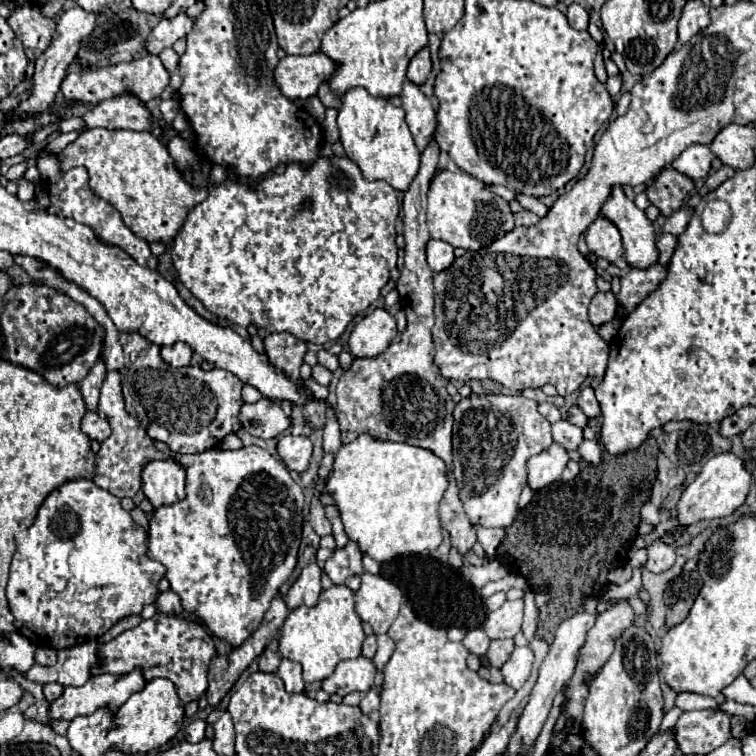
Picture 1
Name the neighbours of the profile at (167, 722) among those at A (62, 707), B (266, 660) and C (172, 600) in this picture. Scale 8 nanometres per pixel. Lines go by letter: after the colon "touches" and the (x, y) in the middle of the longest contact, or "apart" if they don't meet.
A: touches (130, 696)
B: apart
C: apart

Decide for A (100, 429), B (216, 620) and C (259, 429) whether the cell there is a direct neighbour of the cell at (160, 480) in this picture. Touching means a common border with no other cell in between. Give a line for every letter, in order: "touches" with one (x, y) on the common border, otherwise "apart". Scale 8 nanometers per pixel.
A: apart
B: touches (185, 487)
C: apart

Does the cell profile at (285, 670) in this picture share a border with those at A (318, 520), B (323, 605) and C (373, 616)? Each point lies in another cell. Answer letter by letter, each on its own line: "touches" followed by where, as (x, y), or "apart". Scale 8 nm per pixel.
A: apart
B: touches (299, 664)
C: apart

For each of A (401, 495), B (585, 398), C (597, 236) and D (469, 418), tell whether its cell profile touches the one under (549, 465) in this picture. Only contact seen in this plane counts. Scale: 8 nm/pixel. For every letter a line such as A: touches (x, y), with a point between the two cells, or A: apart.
A: apart
B: apart
C: apart
D: touches (531, 457)

